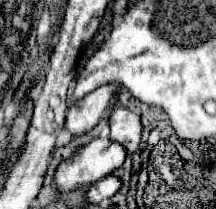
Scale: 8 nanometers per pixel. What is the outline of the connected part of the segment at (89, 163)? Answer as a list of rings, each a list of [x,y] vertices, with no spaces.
[[[95,138],[83,146],[71,160],[63,162],[55,172],[55,186],[59,192],[69,192],[81,186],[91,186],[109,176],[127,158],[127,150],[109,138]]]

